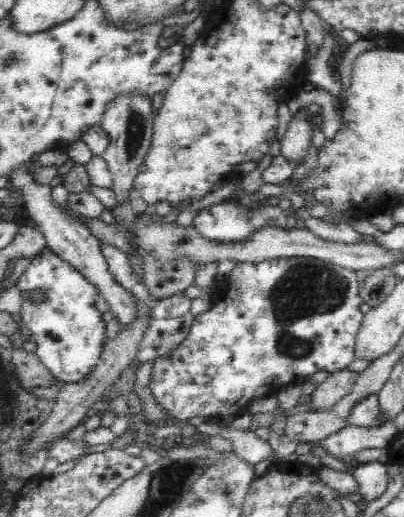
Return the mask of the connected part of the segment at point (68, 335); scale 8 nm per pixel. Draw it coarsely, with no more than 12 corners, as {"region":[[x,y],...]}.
{"region":[[49,248],[30,261],[21,317],[62,383],[92,372],[100,291]]}

